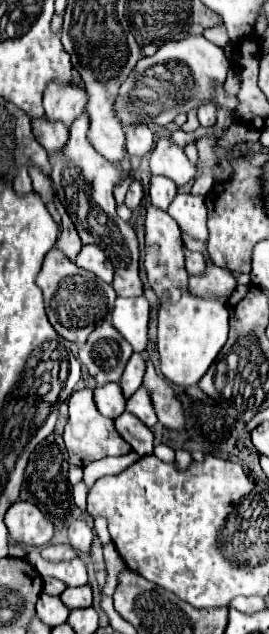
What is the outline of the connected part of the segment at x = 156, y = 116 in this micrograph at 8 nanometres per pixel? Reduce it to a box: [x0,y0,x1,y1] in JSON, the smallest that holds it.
[116,36,230,126]

